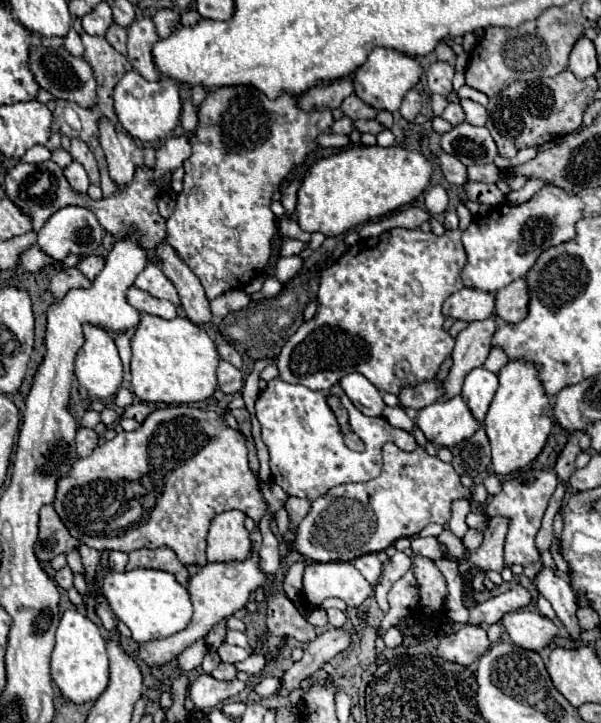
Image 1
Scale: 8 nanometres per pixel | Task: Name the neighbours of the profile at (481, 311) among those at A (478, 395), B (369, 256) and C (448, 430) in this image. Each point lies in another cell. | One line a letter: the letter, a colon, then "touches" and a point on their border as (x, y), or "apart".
A: apart
B: touches (448, 298)
C: apart

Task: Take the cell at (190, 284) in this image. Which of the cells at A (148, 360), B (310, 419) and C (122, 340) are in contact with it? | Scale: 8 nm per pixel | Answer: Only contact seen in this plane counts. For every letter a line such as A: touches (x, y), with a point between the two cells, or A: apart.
A: touches (192, 321)
B: apart
C: apart

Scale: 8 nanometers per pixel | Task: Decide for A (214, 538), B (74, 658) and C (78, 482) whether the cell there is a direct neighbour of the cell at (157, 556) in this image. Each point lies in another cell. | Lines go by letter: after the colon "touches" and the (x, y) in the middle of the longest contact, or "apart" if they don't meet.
A: apart
B: apart
C: touches (159, 547)

